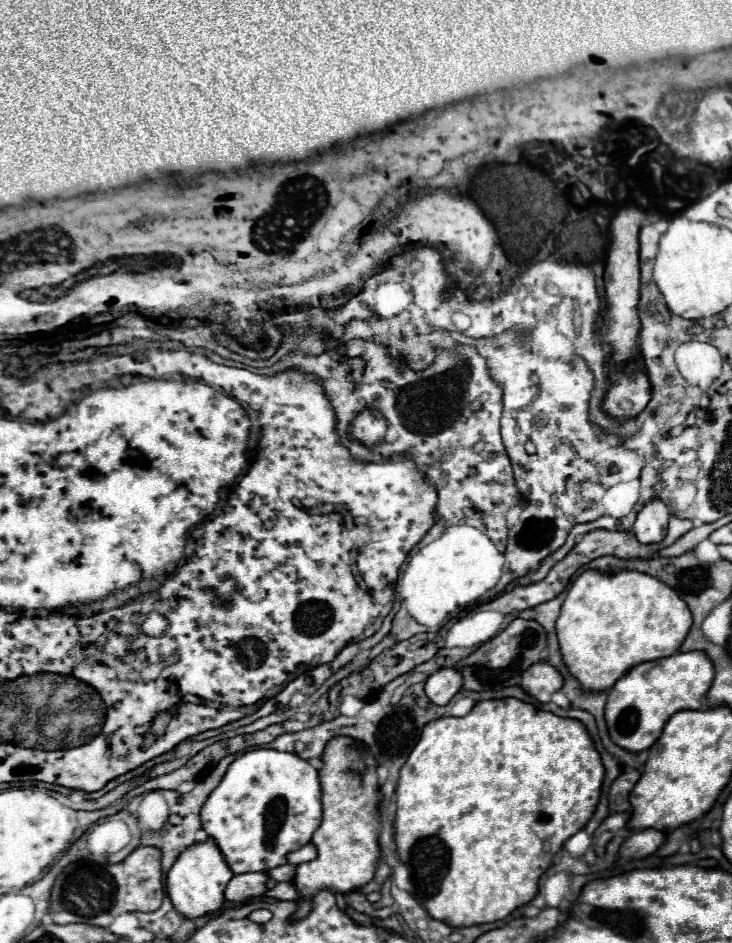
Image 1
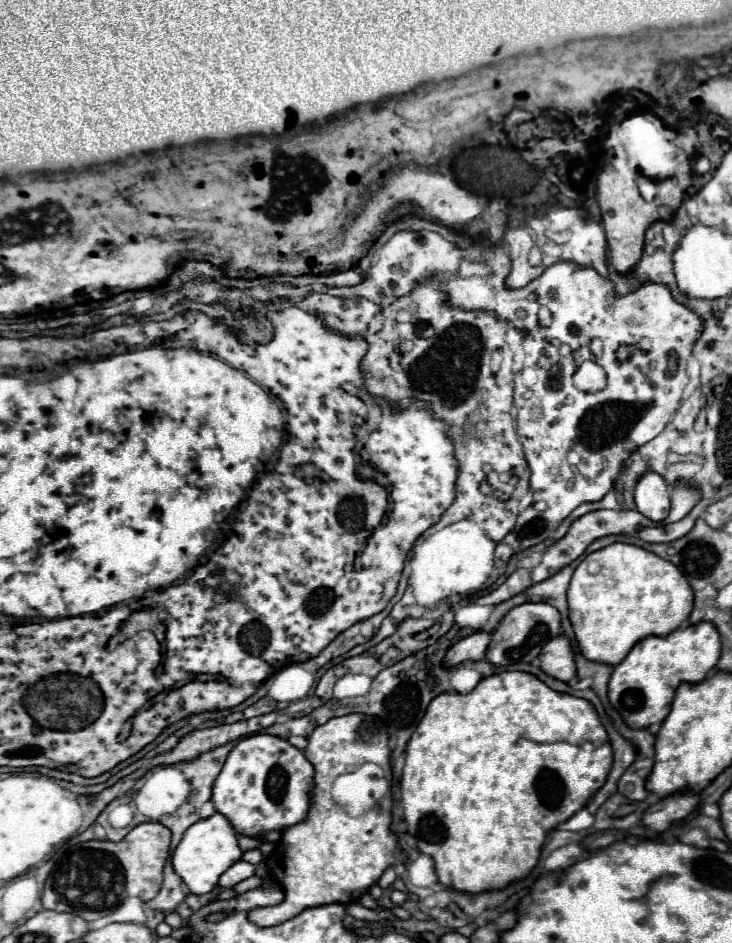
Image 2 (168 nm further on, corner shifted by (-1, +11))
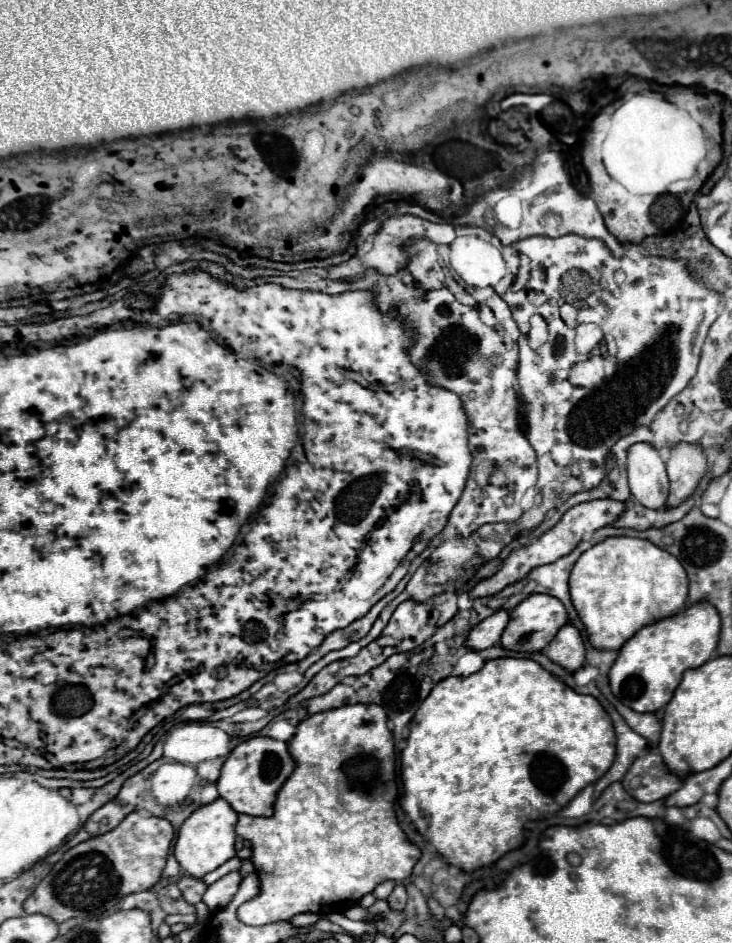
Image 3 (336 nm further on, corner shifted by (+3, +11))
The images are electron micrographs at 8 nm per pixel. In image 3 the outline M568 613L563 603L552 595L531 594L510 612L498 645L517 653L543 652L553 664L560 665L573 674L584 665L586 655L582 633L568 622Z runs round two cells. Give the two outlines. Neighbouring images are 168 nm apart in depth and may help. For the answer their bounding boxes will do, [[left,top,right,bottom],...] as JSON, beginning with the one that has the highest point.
[[498,594,568,653],[543,622,586,674]]

